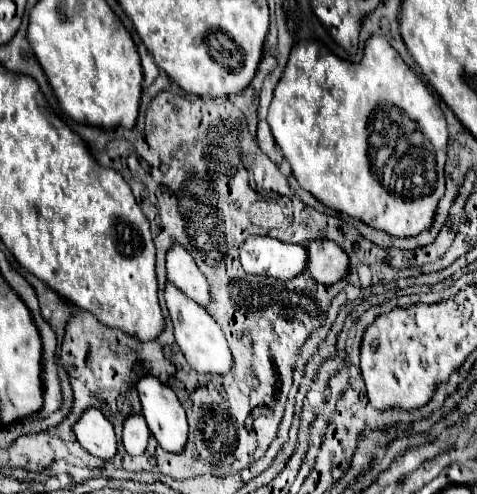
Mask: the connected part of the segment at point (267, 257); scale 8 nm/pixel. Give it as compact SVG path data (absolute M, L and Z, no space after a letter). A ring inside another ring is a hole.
M249 236L239 250L241 266L247 274L289 280L305 270L305 250L269 236Z

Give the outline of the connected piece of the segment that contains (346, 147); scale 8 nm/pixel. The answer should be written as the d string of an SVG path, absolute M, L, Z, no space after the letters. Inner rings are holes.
M373 34L367 40L361 62L343 60L317 40L295 44L291 48L283 76L275 86L267 122L277 146L289 160L299 186L311 192L321 204L337 212L345 212L351 218L395 238L417 236L431 226L437 202L445 192L443 166L447 148L447 122L425 82L409 70L397 50L389 46L387 40L381 40L381 36ZM373 104L389 104L397 108L377 108L369 122L367 116L373 112Z

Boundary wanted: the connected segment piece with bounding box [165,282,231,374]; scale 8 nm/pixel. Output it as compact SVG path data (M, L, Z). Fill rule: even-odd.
M167 282L165 286L165 302L173 320L173 330L175 330L175 342L181 348L183 356L187 358L189 366L197 372L205 374L225 374L231 368L231 352L225 342L225 336L219 328L219 324L207 314L203 306L199 306L195 300L187 298L177 286Z

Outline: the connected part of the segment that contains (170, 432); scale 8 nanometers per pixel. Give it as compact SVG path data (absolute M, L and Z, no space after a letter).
M143 376L137 382L137 394L147 426L157 442L169 452L181 452L187 440L187 420L175 392L159 378Z

